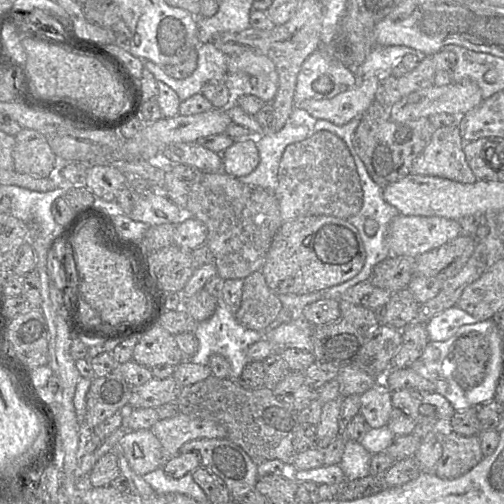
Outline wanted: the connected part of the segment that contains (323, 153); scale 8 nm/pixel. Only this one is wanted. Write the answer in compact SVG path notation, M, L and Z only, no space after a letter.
M324 130L285 148L275 196L283 222L310 215L348 219L363 205L361 181L349 149L341 138Z

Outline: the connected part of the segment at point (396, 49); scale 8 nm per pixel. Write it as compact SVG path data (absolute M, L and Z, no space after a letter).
M376 46L361 65L350 70L358 76L358 81L368 76L388 75L406 54L414 54L420 61L426 57L423 52L407 46Z

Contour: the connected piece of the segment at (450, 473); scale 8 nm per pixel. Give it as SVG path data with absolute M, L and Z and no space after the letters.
M442 430L442 456L434 474L442 479L455 479L469 472L484 458L478 436L461 436L449 430Z

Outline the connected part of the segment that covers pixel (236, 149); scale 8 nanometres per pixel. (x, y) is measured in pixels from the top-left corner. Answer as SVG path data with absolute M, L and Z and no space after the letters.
M242 137L222 153L222 171L235 178L249 175L259 163L256 137Z

